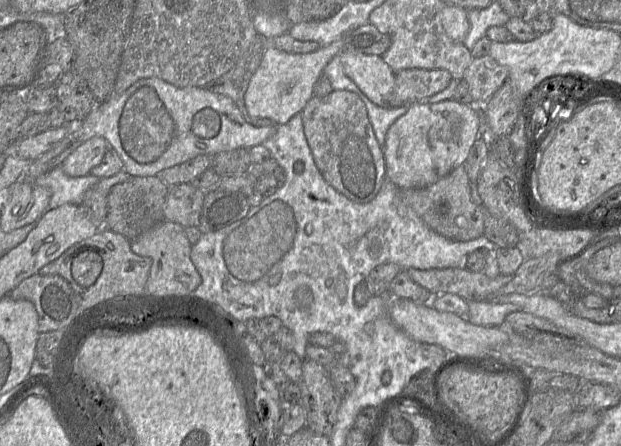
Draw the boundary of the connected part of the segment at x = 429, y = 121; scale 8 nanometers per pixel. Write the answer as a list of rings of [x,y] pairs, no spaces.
[[[443,100],[438,103],[414,102],[408,111],[398,118],[388,129],[384,157],[386,178],[398,188],[424,188],[448,175],[455,168],[464,165],[469,151],[480,136],[480,107]]]

